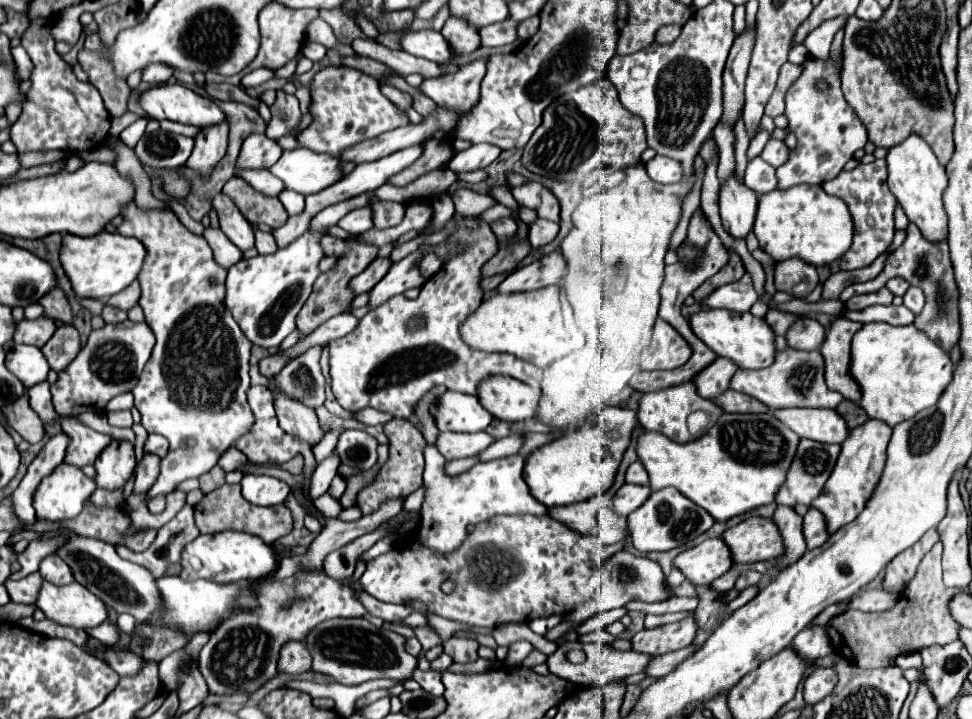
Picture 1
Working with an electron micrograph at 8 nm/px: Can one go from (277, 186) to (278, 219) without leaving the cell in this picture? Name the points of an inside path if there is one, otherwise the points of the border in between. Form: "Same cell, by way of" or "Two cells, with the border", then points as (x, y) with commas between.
Two cells, with the border (235, 175), (243, 178), (258, 192), (278, 197)

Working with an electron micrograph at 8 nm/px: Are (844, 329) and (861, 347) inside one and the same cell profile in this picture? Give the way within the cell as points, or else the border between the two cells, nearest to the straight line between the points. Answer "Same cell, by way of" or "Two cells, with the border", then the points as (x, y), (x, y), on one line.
Two cells, with the border (859, 403), (862, 391), (858, 382), (850, 374), (850, 362), (854, 334), (863, 325)

